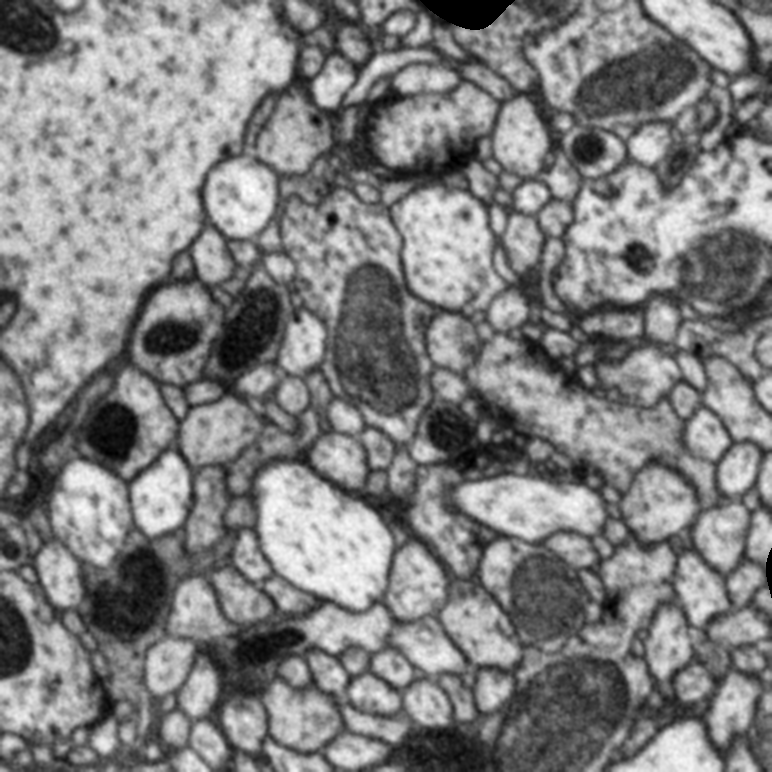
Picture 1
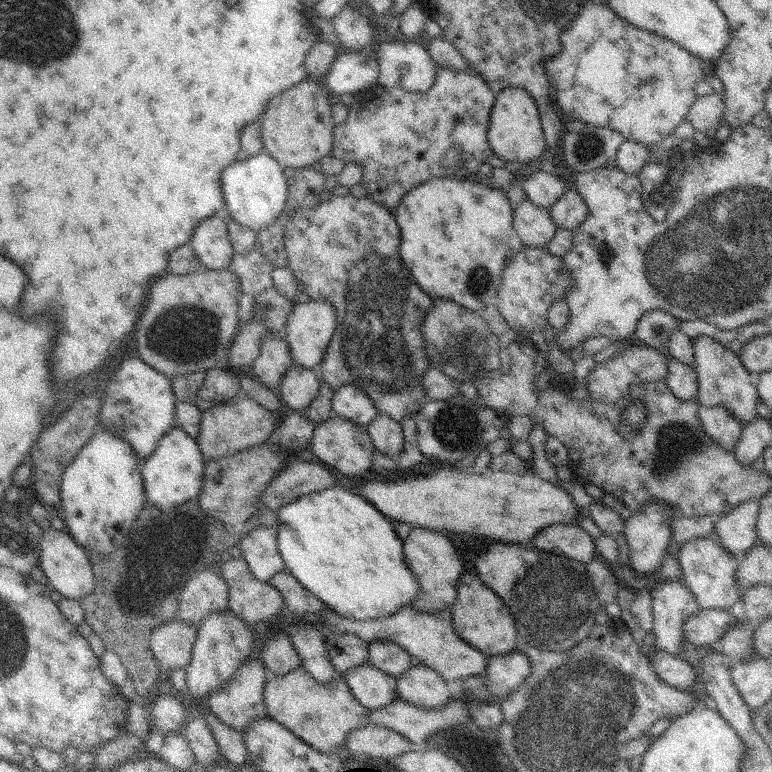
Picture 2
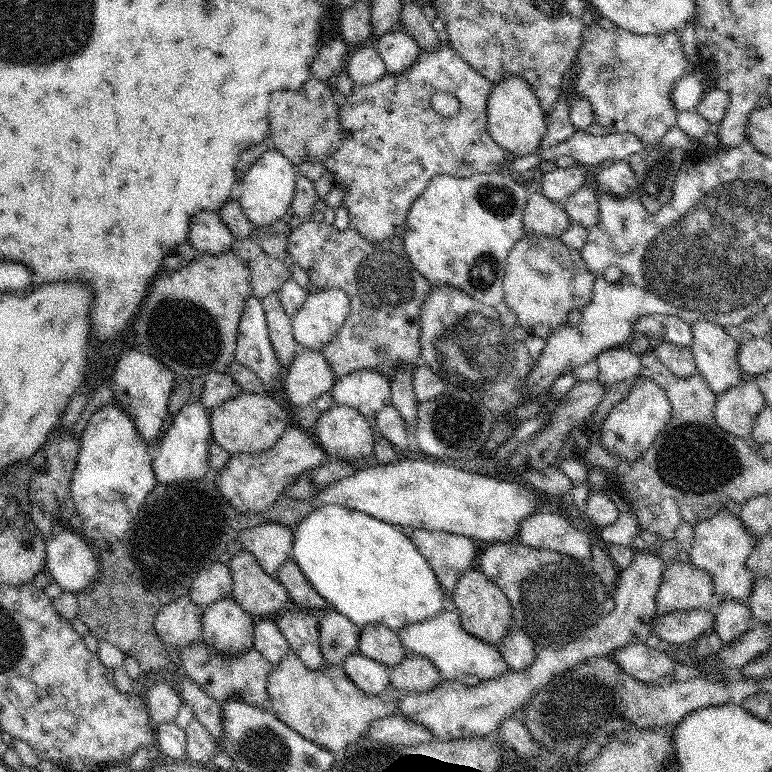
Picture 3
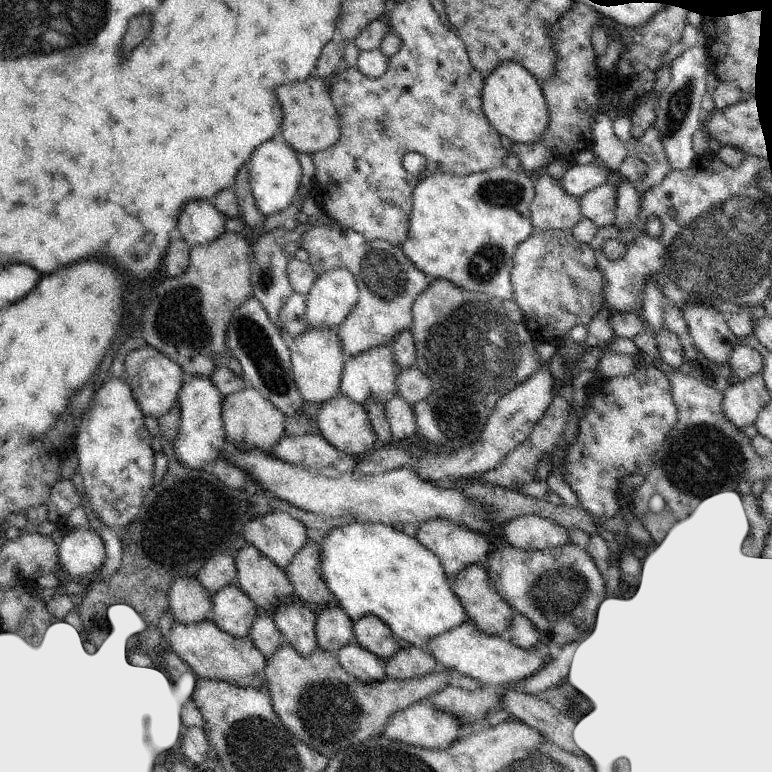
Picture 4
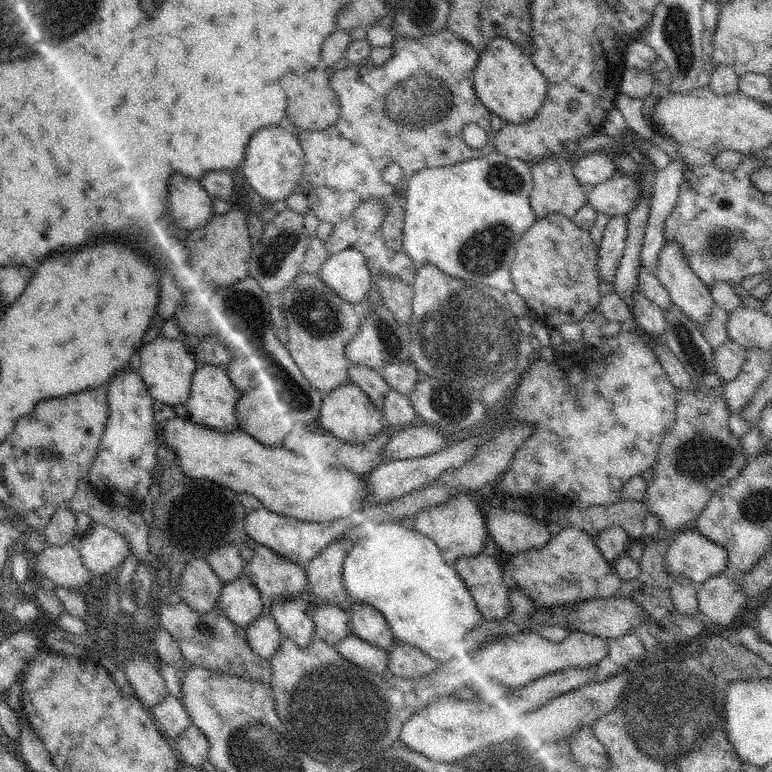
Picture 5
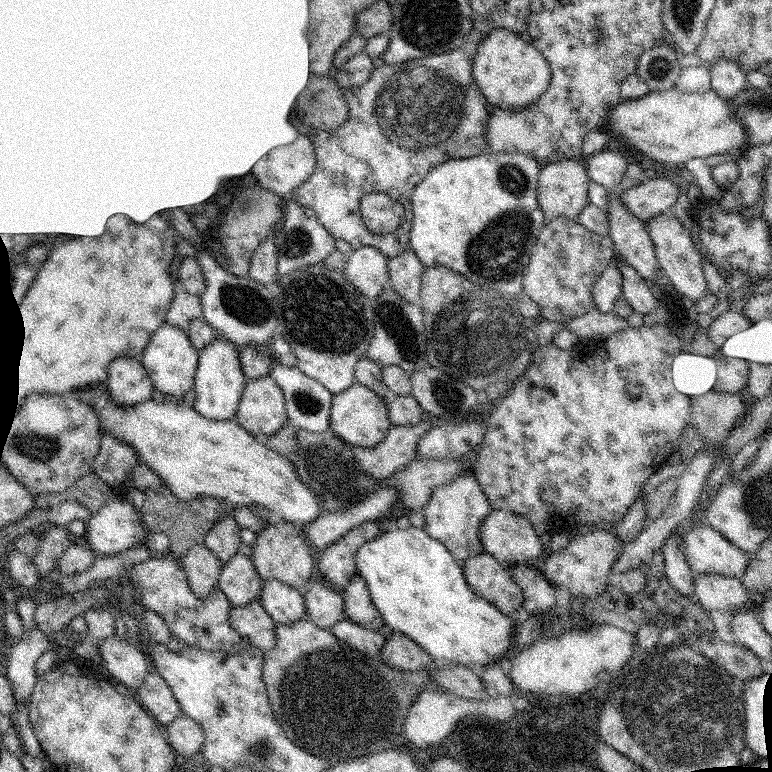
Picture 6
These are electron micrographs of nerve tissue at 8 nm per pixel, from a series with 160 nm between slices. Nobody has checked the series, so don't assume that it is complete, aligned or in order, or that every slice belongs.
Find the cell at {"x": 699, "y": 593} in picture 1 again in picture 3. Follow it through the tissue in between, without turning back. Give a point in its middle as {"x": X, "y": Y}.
{"x": 722, "y": 544}

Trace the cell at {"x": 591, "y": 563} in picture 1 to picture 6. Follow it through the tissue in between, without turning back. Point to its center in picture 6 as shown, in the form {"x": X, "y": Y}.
{"x": 510, "y": 538}

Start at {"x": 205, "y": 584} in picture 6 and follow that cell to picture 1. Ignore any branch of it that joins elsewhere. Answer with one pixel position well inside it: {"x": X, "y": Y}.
{"x": 168, "y": 665}

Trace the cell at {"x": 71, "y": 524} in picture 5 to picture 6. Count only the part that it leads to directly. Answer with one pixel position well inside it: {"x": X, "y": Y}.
{"x": 54, "y": 542}

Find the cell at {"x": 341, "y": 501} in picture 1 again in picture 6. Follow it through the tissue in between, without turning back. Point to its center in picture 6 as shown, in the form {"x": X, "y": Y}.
{"x": 421, "y": 589}

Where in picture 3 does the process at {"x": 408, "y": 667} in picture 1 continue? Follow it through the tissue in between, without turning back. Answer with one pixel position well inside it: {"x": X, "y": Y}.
{"x": 377, "y": 641}

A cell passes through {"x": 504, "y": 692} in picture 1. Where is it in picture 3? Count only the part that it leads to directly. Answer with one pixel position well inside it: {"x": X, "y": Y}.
{"x": 518, "y": 647}

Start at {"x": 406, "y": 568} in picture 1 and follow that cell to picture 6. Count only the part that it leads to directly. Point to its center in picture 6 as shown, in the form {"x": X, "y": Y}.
{"x": 454, "y": 515}

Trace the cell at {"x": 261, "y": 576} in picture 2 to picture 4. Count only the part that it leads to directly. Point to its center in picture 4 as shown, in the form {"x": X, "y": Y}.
{"x": 280, "y": 535}

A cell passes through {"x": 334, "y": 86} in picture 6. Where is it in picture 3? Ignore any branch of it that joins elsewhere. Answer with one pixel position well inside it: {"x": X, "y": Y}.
{"x": 306, "y": 125}

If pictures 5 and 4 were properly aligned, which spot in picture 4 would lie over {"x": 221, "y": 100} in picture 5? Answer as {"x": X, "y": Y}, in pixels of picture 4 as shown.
{"x": 225, "y": 105}

